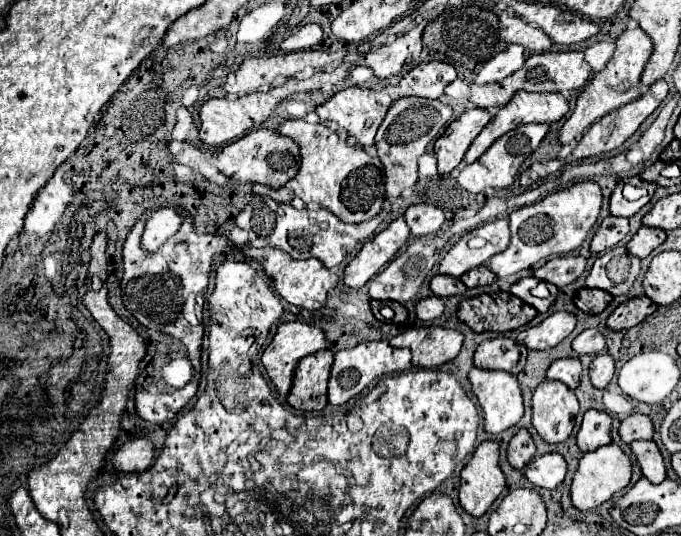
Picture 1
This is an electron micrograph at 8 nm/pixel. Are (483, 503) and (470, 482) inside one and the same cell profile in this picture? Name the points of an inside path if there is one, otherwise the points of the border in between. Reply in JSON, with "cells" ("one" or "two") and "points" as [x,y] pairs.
{"cells":"one","points":[[479,493]]}

